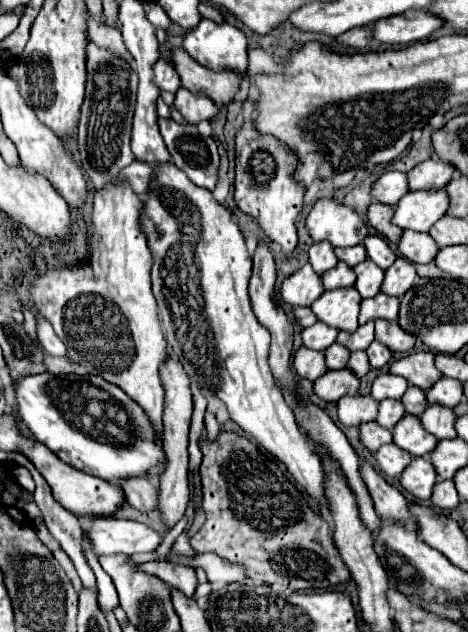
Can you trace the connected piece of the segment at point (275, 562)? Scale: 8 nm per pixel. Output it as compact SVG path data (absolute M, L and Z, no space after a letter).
M206 432L200 436L200 450L204 454L200 476L202 476L202 506L206 514L206 522L192 536L190 544L198 554L214 552L228 562L236 562L246 566L248 576L254 580L262 580L266 584L286 584L294 590L306 588L334 588L348 580L348 570L340 562L336 548L332 544L332 534L328 522L310 508L308 498L290 482L280 470L274 458L266 458L266 454L248 438L234 432L220 432L216 440L208 440Z

